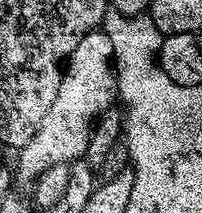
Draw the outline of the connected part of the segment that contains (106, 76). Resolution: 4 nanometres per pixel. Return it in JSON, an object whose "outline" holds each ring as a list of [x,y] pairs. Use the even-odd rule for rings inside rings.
{"outline":[[[101,29],[90,31],[80,45],[76,45],[62,72],[56,101],[52,101],[48,113],[44,113],[30,139],[17,152],[17,182],[19,179],[26,185],[33,184],[40,173],[44,173],[44,169],[52,169],[52,165],[61,163],[71,164],[85,156],[90,132],[98,116],[111,110],[113,103],[110,102],[116,99],[118,76],[114,73],[114,54],[112,41],[108,41],[106,32]]]}

